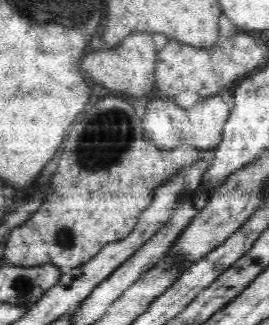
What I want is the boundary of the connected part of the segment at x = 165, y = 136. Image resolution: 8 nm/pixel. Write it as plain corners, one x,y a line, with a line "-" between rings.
159,95
146,106
143,128
151,143
160,149
171,149
179,143
191,143
199,150
213,150
221,142
222,128
229,113
227,102
220,95
205,97
189,109
183,109
173,99

